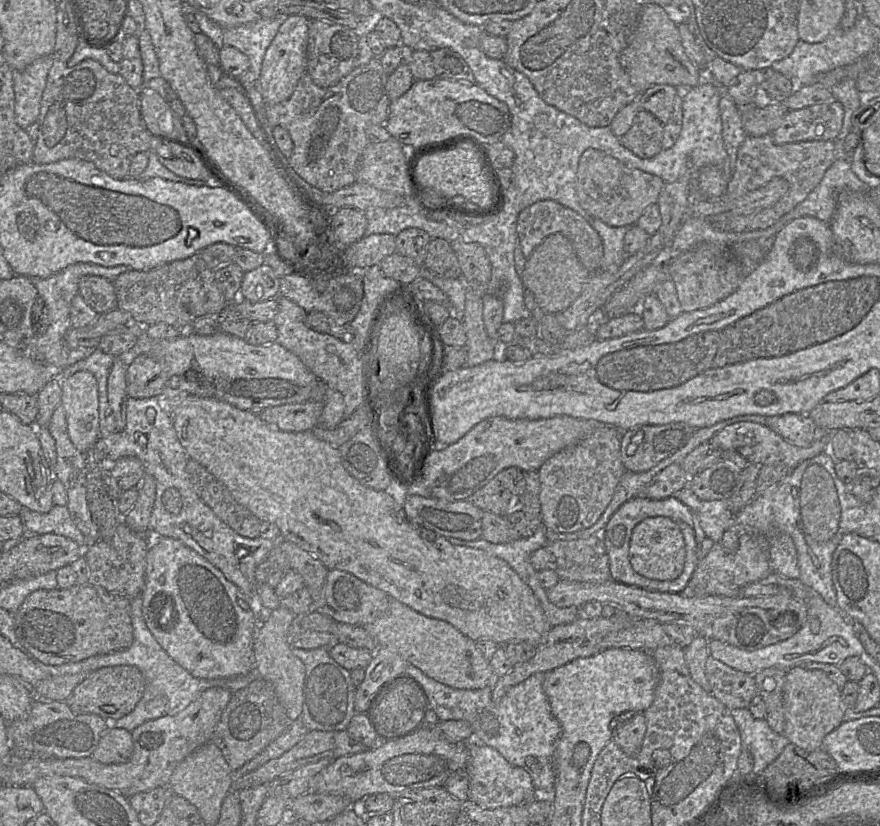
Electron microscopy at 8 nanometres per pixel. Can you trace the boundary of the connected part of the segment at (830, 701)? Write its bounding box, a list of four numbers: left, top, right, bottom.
[783,666,848,752]

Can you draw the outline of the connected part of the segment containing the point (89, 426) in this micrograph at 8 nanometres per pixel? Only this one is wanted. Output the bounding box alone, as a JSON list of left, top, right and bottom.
[61,370,100,453]

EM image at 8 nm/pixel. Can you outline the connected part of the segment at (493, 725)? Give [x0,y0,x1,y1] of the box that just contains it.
[405,664,561,797]

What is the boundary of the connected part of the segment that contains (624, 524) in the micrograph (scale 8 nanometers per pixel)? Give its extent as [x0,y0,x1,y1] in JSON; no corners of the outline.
[604,495,697,593]

